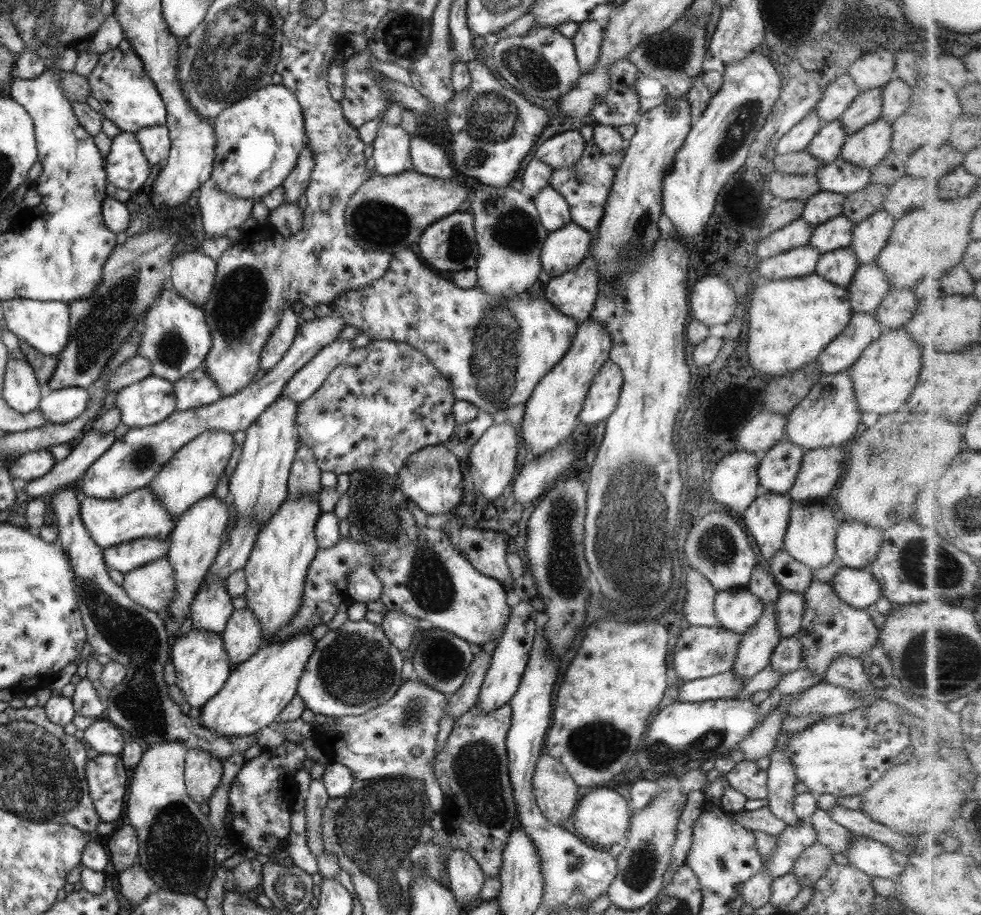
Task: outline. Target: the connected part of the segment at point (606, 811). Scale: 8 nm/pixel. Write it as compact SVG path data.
M597 788L587 792L576 804L572 814L573 828L583 838L593 843L593 847L607 850L612 844L624 841L629 826L629 811L626 798L618 790Z

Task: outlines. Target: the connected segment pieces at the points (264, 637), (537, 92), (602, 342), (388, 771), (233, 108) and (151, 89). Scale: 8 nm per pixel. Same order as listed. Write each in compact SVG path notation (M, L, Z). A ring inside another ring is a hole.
M317 491L313 497L286 497L269 521L261 527L261 531L258 531L253 549L243 566L245 607L259 621L261 646L269 645L277 629L287 621L291 622L291 617L301 605L305 575L318 549L313 534L315 520L321 514L317 500Z
M533 26L524 35L501 37L489 45L487 58L491 68L523 97L555 100L571 90L581 74L571 39L551 26Z
M585 320L578 323L571 346L553 369L549 370L535 385L531 397L524 404L521 438L527 450L527 459L557 447L572 434L577 425L577 415L581 411L586 393L598 368L607 360L611 350L611 337L605 331L605 325Z
M417 678L407 679L384 704L357 716L329 717L325 723L317 724L316 733L326 738L321 745L324 758L347 767L353 780L391 776L421 780L431 810L439 813L444 805L444 794L431 768L434 765L433 750L437 744L437 723L446 704L446 696L441 691L421 683Z
M281 84L265 85L225 107L213 119L212 128L215 144L209 179L226 196L254 202L260 202L264 194L281 186L306 144L301 107L295 95Z
M117 47L107 50L98 56L97 65L86 79L91 88L90 95L101 105L103 116L113 122L120 132L135 133L141 128L159 126L165 122L163 101L133 50L121 52Z

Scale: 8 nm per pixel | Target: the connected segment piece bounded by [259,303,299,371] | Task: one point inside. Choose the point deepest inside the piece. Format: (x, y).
(281, 337)

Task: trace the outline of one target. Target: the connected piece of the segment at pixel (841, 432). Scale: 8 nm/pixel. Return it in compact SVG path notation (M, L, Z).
M847 369L835 374L821 374L817 382L811 386L809 393L789 414L785 415L784 438L786 442L804 450L844 448L848 445L861 428L859 423L861 413L857 411L852 388L853 384L851 384Z

